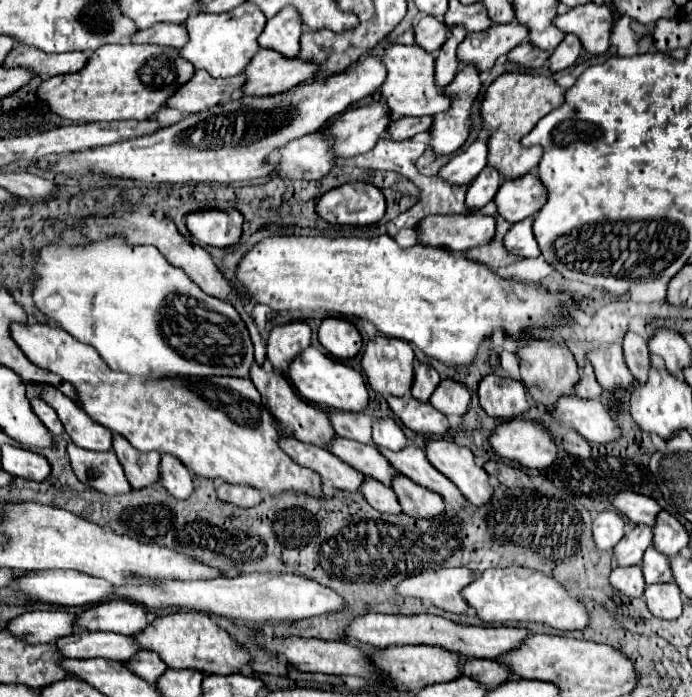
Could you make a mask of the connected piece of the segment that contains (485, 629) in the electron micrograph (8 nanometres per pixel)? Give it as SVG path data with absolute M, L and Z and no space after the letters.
M368 612L348 624L344 630L346 638L356 640L358 644L372 646L372 648L388 648L388 646L402 646L402 644L432 644L440 646L448 652L466 656L466 658L496 658L498 654L504 654L508 650L518 648L524 638L530 636L528 630L522 628L508 628L508 626L462 626L454 624L442 616L434 614L374 614Z

